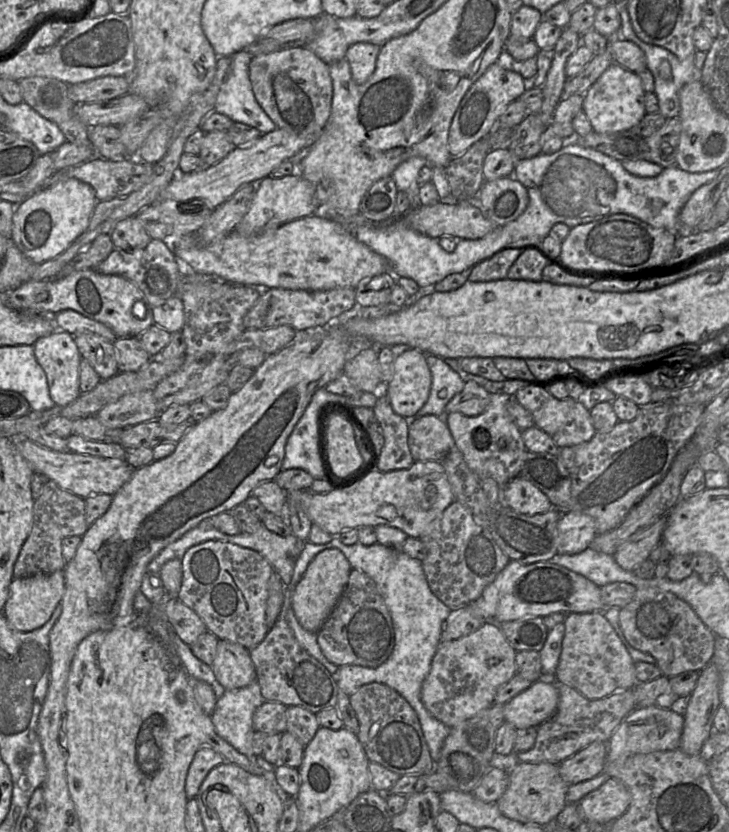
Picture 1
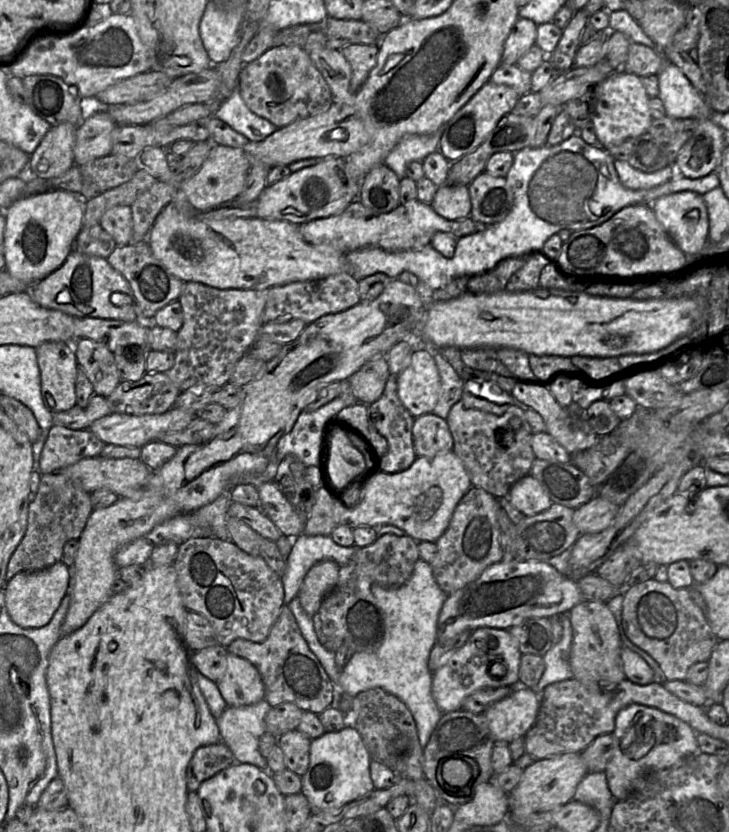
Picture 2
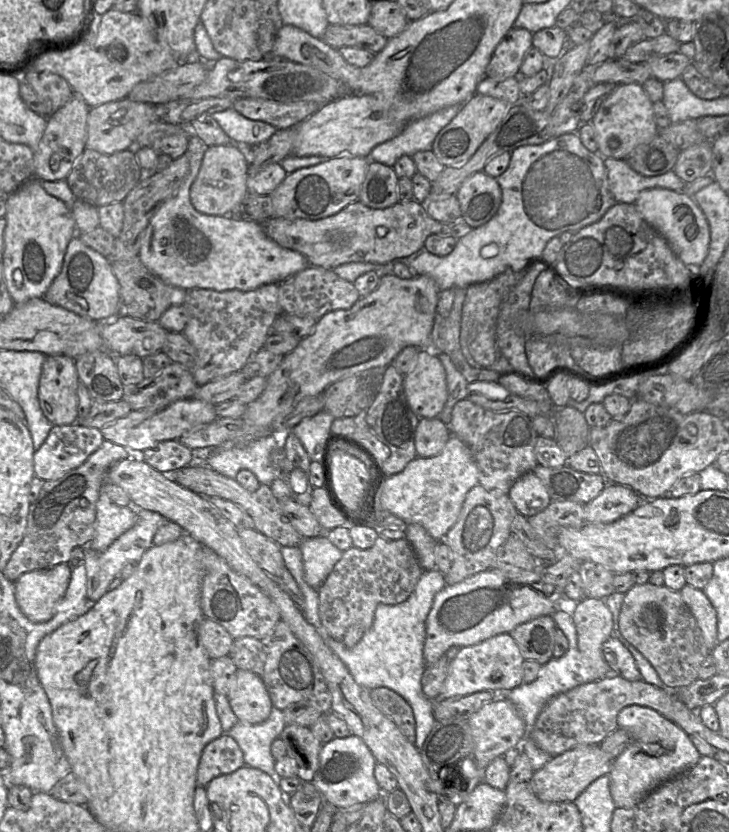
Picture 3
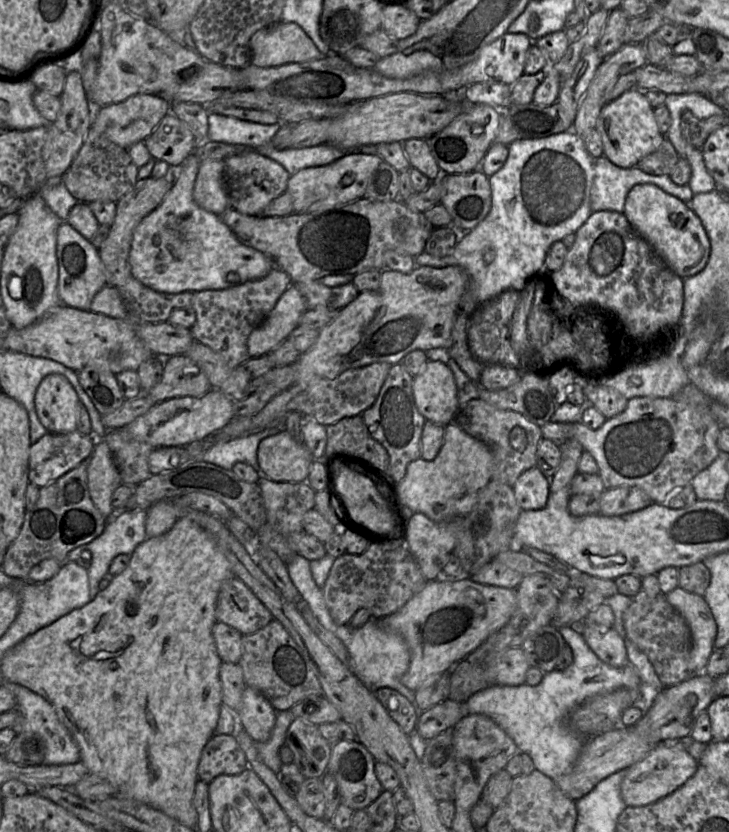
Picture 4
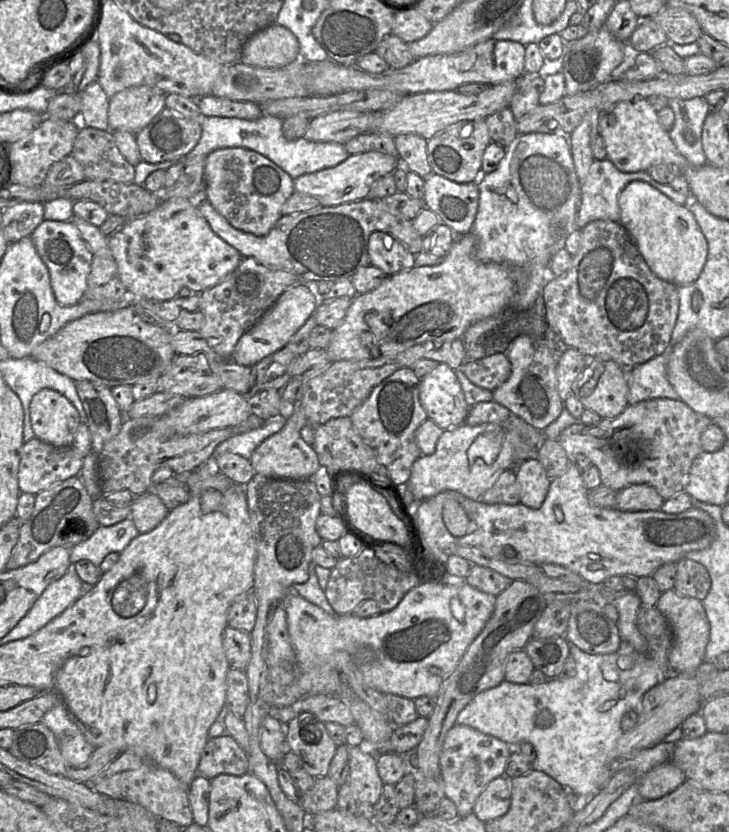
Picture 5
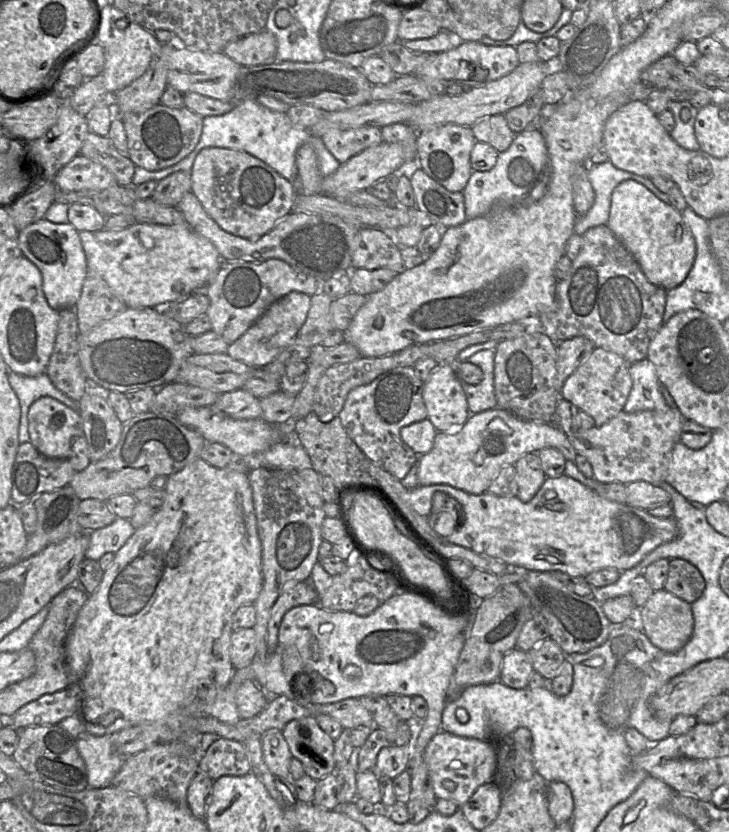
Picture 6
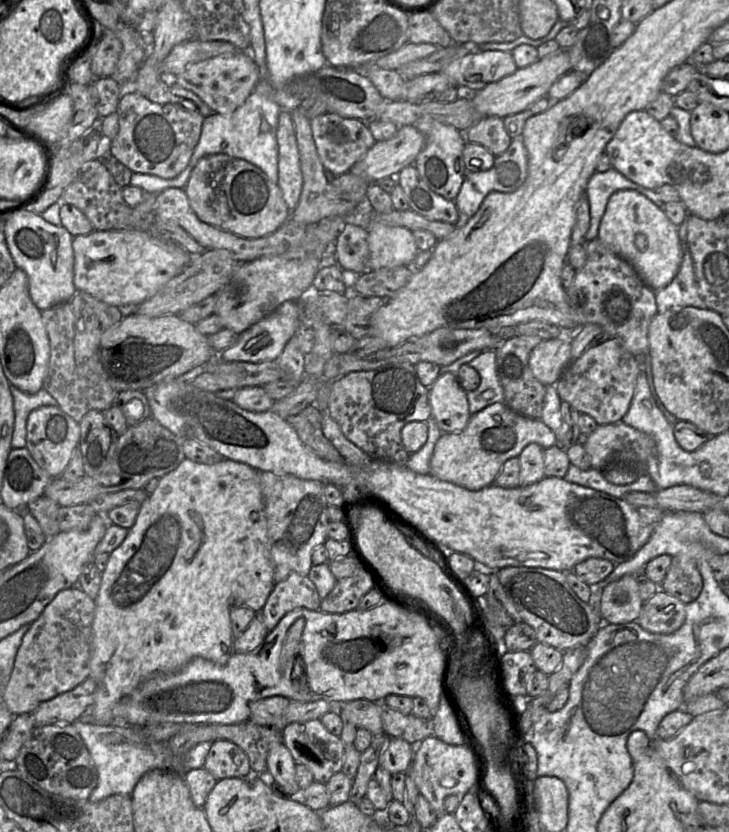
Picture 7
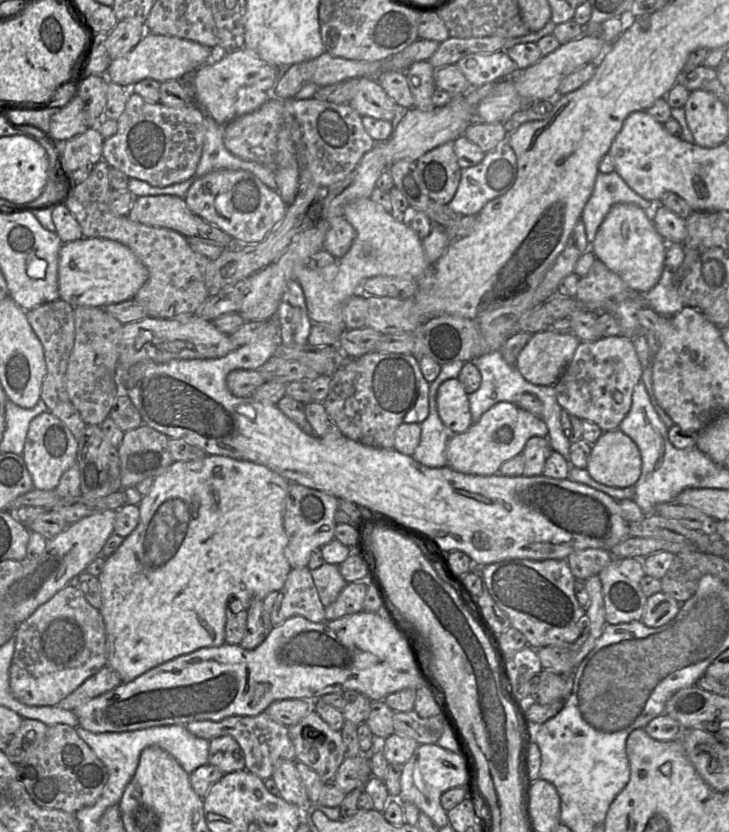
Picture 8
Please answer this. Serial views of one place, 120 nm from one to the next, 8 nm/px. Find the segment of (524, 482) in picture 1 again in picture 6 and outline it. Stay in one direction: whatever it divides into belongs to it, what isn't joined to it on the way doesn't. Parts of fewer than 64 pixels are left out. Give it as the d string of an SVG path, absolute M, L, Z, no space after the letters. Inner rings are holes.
M527 453L514 465L518 485L517 497L522 502L529 502L546 480L538 453Z

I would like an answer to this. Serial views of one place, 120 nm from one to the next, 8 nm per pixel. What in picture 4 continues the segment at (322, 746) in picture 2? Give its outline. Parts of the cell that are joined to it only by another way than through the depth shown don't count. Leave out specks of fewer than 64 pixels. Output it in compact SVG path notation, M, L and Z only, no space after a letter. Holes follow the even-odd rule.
M357 739L351 741L340 740L332 745L331 755L326 767L326 773L334 777L337 782L341 803L353 811L362 810L374 802L383 788L375 775L376 760L367 748Z

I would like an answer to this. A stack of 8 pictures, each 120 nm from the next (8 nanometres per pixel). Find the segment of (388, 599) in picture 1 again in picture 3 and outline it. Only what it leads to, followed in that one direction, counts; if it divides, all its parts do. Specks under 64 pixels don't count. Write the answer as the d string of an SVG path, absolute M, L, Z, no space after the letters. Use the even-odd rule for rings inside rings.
M325 533L304 539L299 549L302 553L304 579L311 587L319 589L343 552L327 539ZM437 569L423 571L410 597L398 605L379 604L375 610L372 627L353 647L347 648L342 641L329 636L327 646L346 665L357 684L367 689L386 687L402 696L411 706L416 724L414 745L421 749L435 724L434 702L422 691L422 676L426 666L423 656L426 638L426 619L435 595L446 586L444 575Z

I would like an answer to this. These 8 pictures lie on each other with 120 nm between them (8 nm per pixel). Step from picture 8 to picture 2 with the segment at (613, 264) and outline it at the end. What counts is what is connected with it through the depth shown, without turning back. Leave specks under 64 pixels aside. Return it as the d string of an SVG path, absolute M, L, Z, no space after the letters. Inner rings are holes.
M681 191L662 196L651 205L657 220L686 255L697 255L708 242L709 218L703 196L693 191Z

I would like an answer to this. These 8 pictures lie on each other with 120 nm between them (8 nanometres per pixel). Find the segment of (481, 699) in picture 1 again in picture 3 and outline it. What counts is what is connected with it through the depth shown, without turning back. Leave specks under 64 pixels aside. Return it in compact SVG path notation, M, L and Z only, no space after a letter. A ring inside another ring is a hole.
M499 634L460 649L451 661L440 699L463 697L483 691L509 692L523 684L523 658L510 634Z

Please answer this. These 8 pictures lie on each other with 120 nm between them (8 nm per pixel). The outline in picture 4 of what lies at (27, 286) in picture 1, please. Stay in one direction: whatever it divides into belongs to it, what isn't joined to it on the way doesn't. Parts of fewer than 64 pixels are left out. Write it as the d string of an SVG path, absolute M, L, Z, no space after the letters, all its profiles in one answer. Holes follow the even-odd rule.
M63 221L57 230L56 255L58 261L57 291L61 303L70 307L89 310L94 296L107 285L105 269L98 248L67 221Z

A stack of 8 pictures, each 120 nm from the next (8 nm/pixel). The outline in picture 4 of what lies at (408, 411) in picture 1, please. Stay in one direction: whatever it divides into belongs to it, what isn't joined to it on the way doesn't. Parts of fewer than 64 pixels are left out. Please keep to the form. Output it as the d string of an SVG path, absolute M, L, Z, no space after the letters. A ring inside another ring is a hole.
M428 360L420 373L414 376L412 391L418 411L432 423L446 426L454 421L460 410L454 375L447 363L440 360Z

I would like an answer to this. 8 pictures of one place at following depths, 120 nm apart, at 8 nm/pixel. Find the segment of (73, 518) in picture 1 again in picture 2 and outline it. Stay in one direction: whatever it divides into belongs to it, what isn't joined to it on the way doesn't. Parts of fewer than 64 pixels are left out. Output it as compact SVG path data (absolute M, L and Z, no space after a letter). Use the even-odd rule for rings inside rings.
M64 473L42 475L35 498L29 504L26 532L8 563L7 582L20 572L43 570L61 562L65 543L81 537L92 511L91 494Z

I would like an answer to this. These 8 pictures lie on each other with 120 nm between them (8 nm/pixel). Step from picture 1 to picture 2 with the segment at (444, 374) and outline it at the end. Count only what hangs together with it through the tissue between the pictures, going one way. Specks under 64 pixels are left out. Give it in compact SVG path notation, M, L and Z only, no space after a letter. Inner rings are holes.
M434 349L433 358L439 370L440 393L432 414L446 420L452 406L461 400L465 381L456 373L444 356L439 353L439 349Z

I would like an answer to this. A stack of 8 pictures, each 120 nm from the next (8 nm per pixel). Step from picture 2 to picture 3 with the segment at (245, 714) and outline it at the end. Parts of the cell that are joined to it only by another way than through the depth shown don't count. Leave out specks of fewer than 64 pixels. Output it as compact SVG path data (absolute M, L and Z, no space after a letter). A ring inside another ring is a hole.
M273 706L265 721L255 725L238 721L225 734L238 743L246 766L257 768L271 777L276 777L271 744L279 738L285 726L283 711Z

